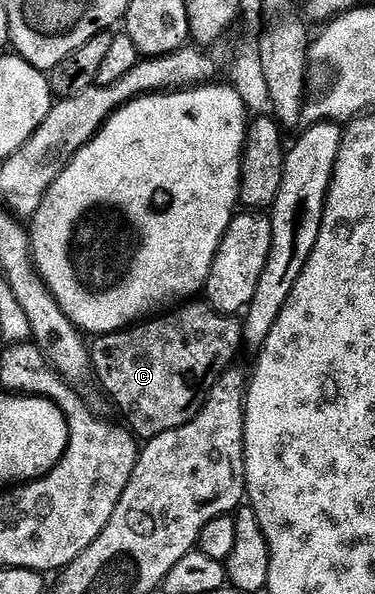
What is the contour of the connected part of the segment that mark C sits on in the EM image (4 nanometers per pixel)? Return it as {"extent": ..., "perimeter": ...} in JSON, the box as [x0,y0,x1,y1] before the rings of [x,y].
{"extent":[90,301,243,440],"perimeter":[[[190,301],[157,317],[147,318],[137,325],[127,327],[125,331],[99,335],[90,347],[93,374],[96,379],[98,375],[99,385],[106,390],[107,397],[122,410],[129,430],[139,440],[152,440],[160,433],[180,429],[193,421],[201,411],[214,382],[233,364],[230,362],[233,361],[238,346],[243,346],[242,323],[234,320],[237,318],[214,310],[205,301],[194,302],[198,301]]]}

